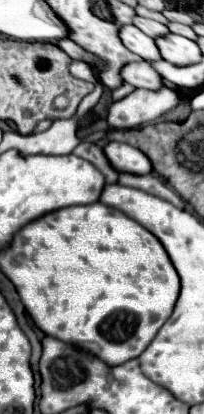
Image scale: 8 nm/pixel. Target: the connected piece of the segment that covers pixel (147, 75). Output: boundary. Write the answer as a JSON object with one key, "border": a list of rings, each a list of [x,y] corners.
{"border":[[[139,60],[139,62],[129,62],[121,68],[121,78],[129,84],[133,84],[135,88],[157,88],[157,86],[163,86],[163,80],[159,74],[155,74],[155,70],[151,68],[149,62],[145,60]]]}

